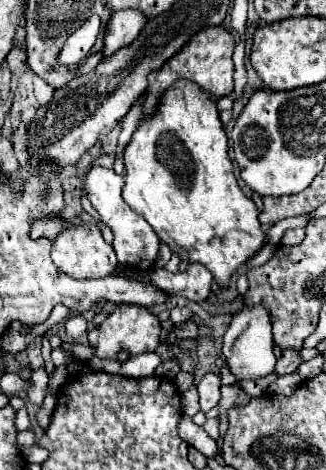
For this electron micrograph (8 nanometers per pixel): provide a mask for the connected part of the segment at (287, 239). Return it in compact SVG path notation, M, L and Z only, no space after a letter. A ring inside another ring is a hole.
M299 228L299 230L287 230L281 238L281 246L295 246L295 244L301 244L305 238L305 228Z

